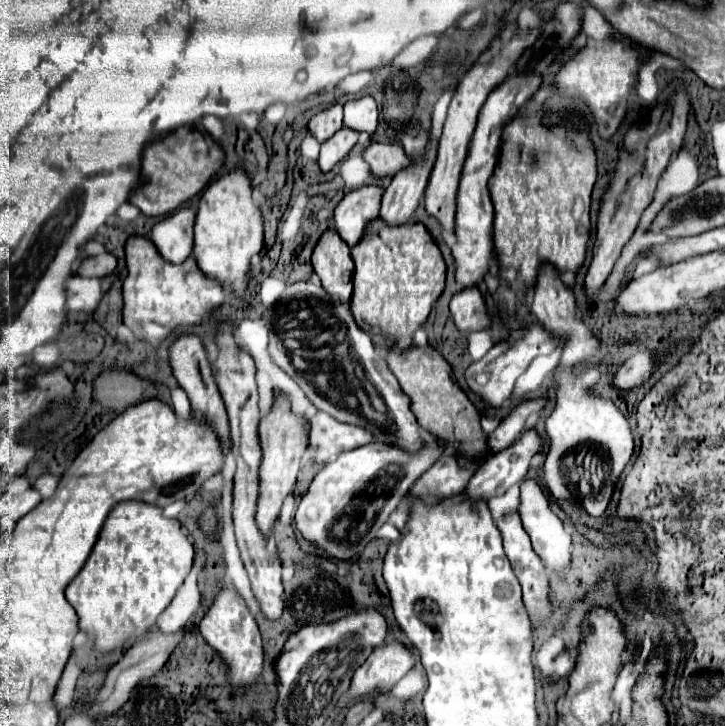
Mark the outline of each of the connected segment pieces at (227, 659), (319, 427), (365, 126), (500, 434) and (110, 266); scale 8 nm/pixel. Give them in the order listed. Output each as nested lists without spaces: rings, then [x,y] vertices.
[[[222,587],[222,591],[216,595],[214,605],[200,621],[200,633],[204,635],[206,643],[210,647],[214,647],[220,653],[220,657],[224,659],[224,663],[228,667],[230,683],[234,689],[250,687],[256,683],[258,675],[262,673],[262,663],[264,663],[262,639],[260,639],[260,631],[258,631],[258,625],[256,625],[252,613],[248,611],[248,607],[244,607],[240,603],[240,597],[236,593]]]
[[[318,413],[310,419],[310,445],[318,447],[316,463],[328,463],[338,451],[350,451],[372,443],[372,433],[364,427],[340,423],[328,413]]]
[[[370,95],[356,101],[348,101],[344,105],[344,125],[354,131],[366,131],[372,135],[378,127],[376,101]]]
[[[546,395],[518,403],[508,413],[508,417],[500,421],[500,425],[494,429],[494,433],[488,435],[488,447],[492,447],[492,453],[498,453],[498,451],[510,447],[516,441],[516,437],[524,431],[530,413],[542,411],[546,407],[546,403],[548,403]]]
[[[100,253],[96,257],[84,257],[76,275],[80,277],[106,277],[116,269],[116,257],[110,253]]]

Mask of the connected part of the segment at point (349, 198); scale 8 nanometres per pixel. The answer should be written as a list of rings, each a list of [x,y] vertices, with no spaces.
[[[364,185],[346,193],[338,203],[334,211],[334,229],[350,247],[362,239],[368,221],[376,219],[382,193],[384,189],[380,185]]]

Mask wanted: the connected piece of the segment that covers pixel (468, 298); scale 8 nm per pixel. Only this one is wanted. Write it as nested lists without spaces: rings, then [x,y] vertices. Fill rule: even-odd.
[[[476,287],[464,289],[454,295],[450,301],[450,313],[458,331],[464,335],[470,331],[484,331],[492,325],[492,315],[482,293]]]

